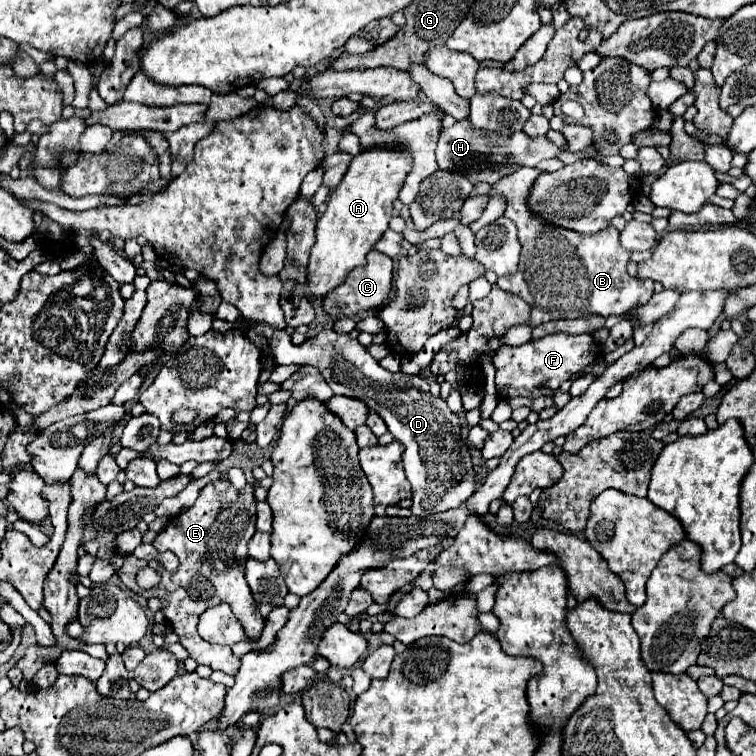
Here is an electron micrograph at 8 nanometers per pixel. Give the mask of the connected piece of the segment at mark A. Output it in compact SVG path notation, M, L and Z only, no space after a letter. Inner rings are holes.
M370 149L354 155L344 179L338 187L332 189L328 199L328 209L320 215L316 225L316 243L310 253L310 265L308 265L308 289L314 297L324 297L332 289L336 289L346 275L354 267L362 267L366 263L366 255L372 251L374 243L384 235L388 229L388 221L392 219L392 203L398 199L398 191L404 183L404 177L410 169L410 157L408 153L396 153L392 149Z

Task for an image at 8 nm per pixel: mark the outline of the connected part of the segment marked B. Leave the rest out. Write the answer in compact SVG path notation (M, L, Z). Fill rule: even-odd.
M524 167L516 173L500 179L490 195L504 195L508 199L506 215L518 227L518 239L522 243L522 255L518 271L514 275L498 277L498 287L510 291L528 305L532 305L530 325L552 319L578 319L586 315L622 315L638 305L646 305L654 293L654 281L640 281L626 273L626 263L630 261L630 251L626 251L618 241L618 229L606 227L594 235L584 235L572 229L550 225L528 205L534 181L542 175L536 167Z

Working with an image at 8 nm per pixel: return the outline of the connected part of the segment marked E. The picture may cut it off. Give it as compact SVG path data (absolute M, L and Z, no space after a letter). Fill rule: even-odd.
M212 481L208 483L196 503L170 519L170 523L156 535L154 547L162 551L172 551L180 559L180 571L178 573L168 573L158 561L138 561L138 559L128 559L128 565L118 569L120 581L136 591L140 597L160 597L162 599L162 611L172 625L174 633L180 637L180 643L188 649L190 657L200 663L208 665L210 669L220 669L228 675L236 675L238 669L238 659L234 659L230 647L224 645L214 645L204 641L196 627L198 627L198 617L204 613L208 607L228 603L234 611L234 615L242 621L244 629L248 629L248 637L254 641L260 637L264 629L264 617L256 609L256 601L252 597L252 591L244 579L244 565L248 559L246 543L250 537L256 533L256 499L254 499L254 487L246 485L244 489L234 489L228 481ZM152 567L156 569L162 579L154 589L142 589L136 583L136 575L140 569Z

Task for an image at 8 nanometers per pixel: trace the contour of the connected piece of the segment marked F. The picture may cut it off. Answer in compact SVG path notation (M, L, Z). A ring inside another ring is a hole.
M546 335L536 341L528 341L518 347L502 345L492 363L496 367L496 389L500 399L512 397L540 397L540 387L556 391L562 381L570 379L574 373L596 361L596 341L592 335Z

